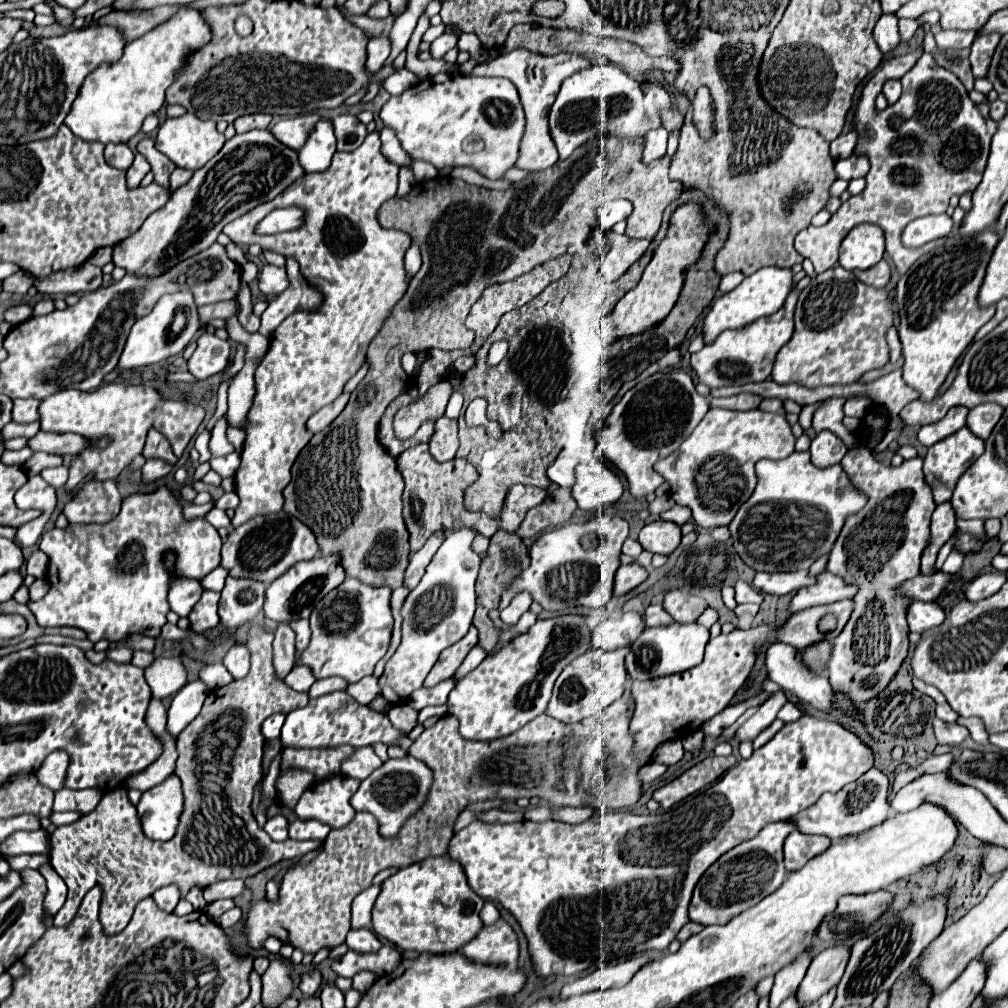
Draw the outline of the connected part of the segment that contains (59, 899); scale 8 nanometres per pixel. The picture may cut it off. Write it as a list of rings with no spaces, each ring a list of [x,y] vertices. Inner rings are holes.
[[[45,864],[39,868],[39,872],[45,876],[47,880],[47,894],[45,894],[45,900],[43,900],[43,906],[47,906],[47,916],[55,916],[57,910],[63,906],[65,902],[65,896],[67,896],[67,886],[63,880],[59,880],[57,872]]]

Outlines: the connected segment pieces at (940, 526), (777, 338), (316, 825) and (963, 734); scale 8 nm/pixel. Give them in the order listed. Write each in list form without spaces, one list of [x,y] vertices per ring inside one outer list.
[[[949,502],[939,504],[935,508],[931,517],[930,530],[929,546],[923,550],[923,556],[921,556],[921,572],[923,574],[931,574],[931,568],[937,560],[941,547],[956,530],[956,514]]]
[[[793,290],[781,310],[777,310],[771,316],[759,318],[745,328],[737,330],[725,330],[719,334],[719,338],[711,344],[701,348],[699,352],[691,354],[691,368],[699,376],[703,384],[709,388],[719,386],[743,386],[749,382],[763,382],[771,376],[775,354],[789,342],[793,336],[793,310],[797,302],[797,290]]]
[[[295,818],[289,824],[289,838],[293,840],[325,840],[331,828],[319,820]]]
[[[933,720],[933,730],[935,730],[935,738],[939,744],[955,744],[959,746],[967,736],[969,736],[969,730],[965,726],[959,726],[959,724],[947,724],[943,720]]]

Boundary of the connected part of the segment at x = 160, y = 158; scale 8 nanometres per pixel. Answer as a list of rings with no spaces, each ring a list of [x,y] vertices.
[[[143,138],[137,144],[137,152],[143,154],[147,158],[147,162],[151,164],[151,170],[155,174],[155,182],[161,186],[169,186],[169,176],[175,170],[175,164],[171,164],[159,150],[155,150],[155,146],[147,146],[147,138]]]

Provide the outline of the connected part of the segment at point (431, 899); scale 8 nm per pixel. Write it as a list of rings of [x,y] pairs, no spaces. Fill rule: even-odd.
[[[447,854],[443,858],[427,858],[411,864],[389,876],[371,912],[371,928],[375,934],[387,938],[401,952],[431,952],[445,954],[463,948],[483,928],[479,912],[483,898],[477,896],[463,876],[459,862]]]

